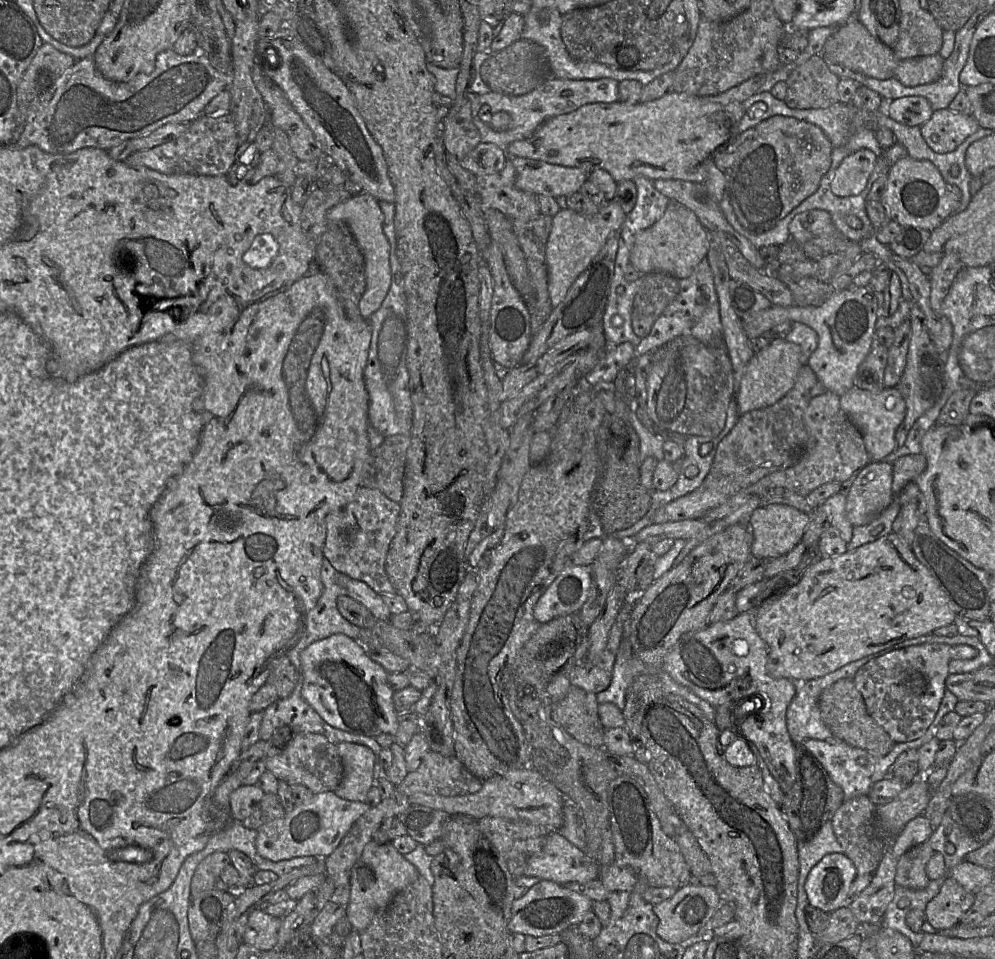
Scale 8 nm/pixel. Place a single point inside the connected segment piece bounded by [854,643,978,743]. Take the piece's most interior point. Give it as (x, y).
(902, 689)

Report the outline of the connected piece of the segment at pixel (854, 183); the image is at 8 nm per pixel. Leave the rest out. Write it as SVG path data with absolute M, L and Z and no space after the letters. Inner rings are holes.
M869 149L858 150L845 157L831 181L832 192L839 197L860 194L877 162L876 154Z

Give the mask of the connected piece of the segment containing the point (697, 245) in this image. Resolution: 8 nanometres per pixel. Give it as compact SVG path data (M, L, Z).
M670 200L664 215L651 227L642 230L630 253L630 264L642 274L661 272L678 279L691 276L699 263L707 257L710 234L696 214L675 200Z

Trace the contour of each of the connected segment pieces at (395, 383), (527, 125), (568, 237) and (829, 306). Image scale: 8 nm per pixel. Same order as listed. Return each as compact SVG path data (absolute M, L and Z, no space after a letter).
M378 201L384 216L383 232L390 244L391 285L381 306L369 318L371 342L364 370L369 396L369 423L385 438L393 435L410 436L413 424L413 404L409 390L409 372L406 365L408 350L408 315L403 277L396 254L394 203Z
M611 78L597 80L550 79L521 96L511 96L491 91L480 96L481 106L488 105L490 113L508 113L512 119L511 128L504 132L494 131L481 120L480 116L473 117L472 122L482 135L480 137L481 142L495 144L504 152L507 152L508 146L512 142L530 137L548 119L569 114L587 104L619 101L618 84L619 82Z
M606 202L599 207L599 211L591 217L580 215L568 208L561 209L552 217L552 228L546 244L545 257L548 292L553 308L565 298L571 285L605 245L609 235L620 230L625 222L626 213L618 203Z
M851 284L846 289L836 291L819 307L772 305L744 318L742 325L749 338L757 338L785 321L800 322L814 329L819 336L819 343L810 356L808 365L828 391L841 397L854 387L853 380L858 368L874 346L876 322L879 316L880 308L877 306L874 292L868 286L852 287Z

